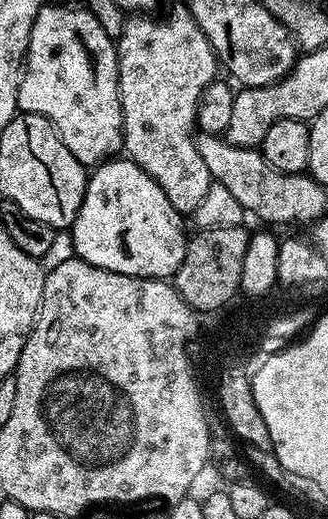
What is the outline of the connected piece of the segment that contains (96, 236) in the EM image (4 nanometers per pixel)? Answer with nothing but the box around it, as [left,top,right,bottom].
[71,159,187,278]

